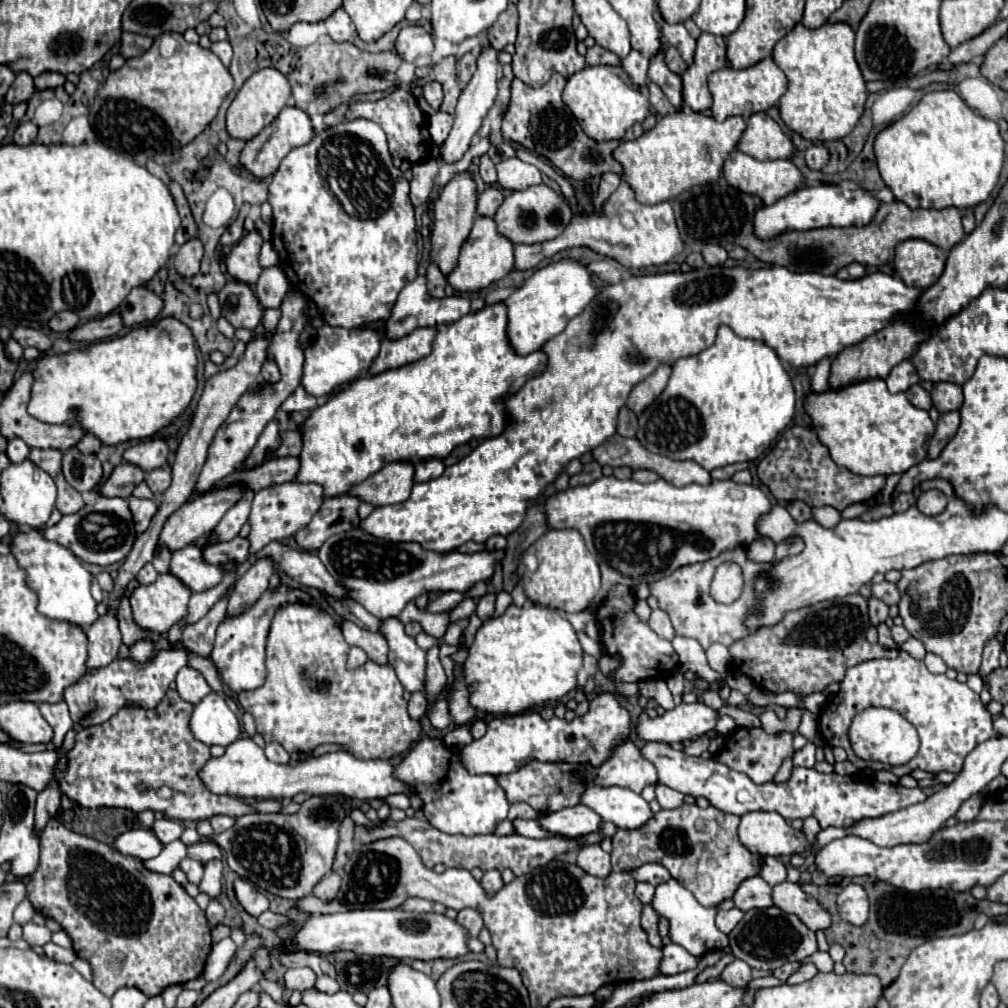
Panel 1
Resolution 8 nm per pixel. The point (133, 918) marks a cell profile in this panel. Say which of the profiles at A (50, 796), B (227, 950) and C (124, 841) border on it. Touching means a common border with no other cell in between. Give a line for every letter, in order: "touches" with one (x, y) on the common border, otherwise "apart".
A: touches (47, 822)
B: touches (206, 959)
C: touches (124, 853)

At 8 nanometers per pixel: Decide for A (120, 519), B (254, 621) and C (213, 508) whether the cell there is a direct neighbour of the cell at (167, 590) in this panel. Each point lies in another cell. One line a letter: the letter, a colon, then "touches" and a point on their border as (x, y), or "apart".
A: apart
B: apart
C: apart

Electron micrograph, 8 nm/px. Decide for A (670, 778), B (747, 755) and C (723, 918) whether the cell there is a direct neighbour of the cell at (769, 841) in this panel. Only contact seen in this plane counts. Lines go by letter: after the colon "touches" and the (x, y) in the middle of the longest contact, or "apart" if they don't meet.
A: touches (767, 811)
B: apart
C: apart

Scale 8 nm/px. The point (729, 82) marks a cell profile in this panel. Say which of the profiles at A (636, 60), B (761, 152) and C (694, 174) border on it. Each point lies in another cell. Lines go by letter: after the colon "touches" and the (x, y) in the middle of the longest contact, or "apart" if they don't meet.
A: apart
B: touches (756, 113)
C: touches (728, 117)

